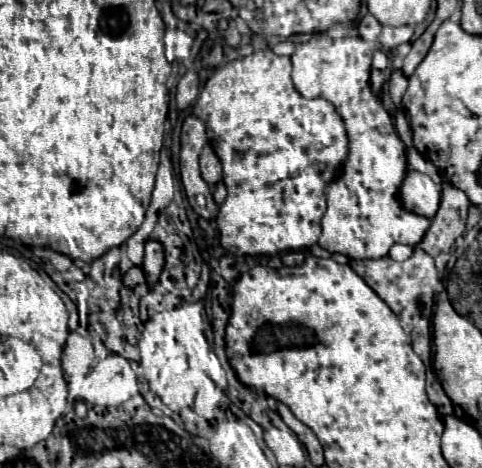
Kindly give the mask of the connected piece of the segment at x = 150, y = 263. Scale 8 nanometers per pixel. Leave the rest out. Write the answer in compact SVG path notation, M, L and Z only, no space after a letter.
M145 241L145 259L143 259L143 269L147 271L151 283L159 279L159 273L165 263L165 249L157 241Z

